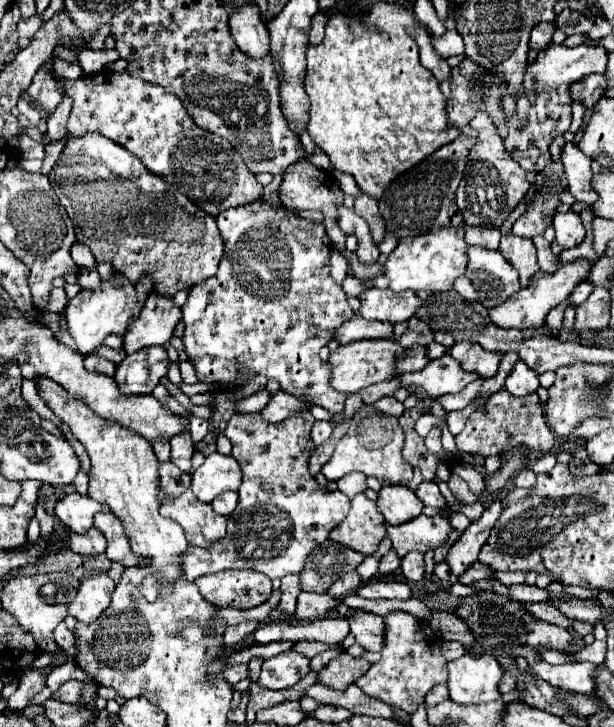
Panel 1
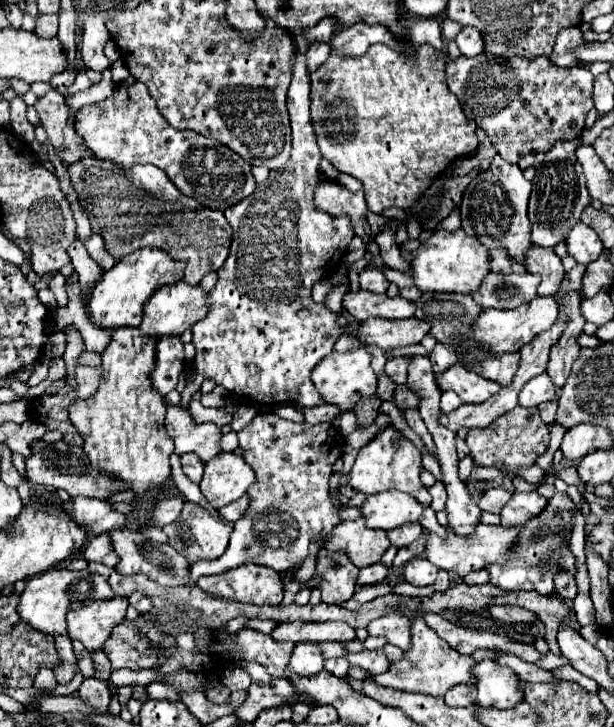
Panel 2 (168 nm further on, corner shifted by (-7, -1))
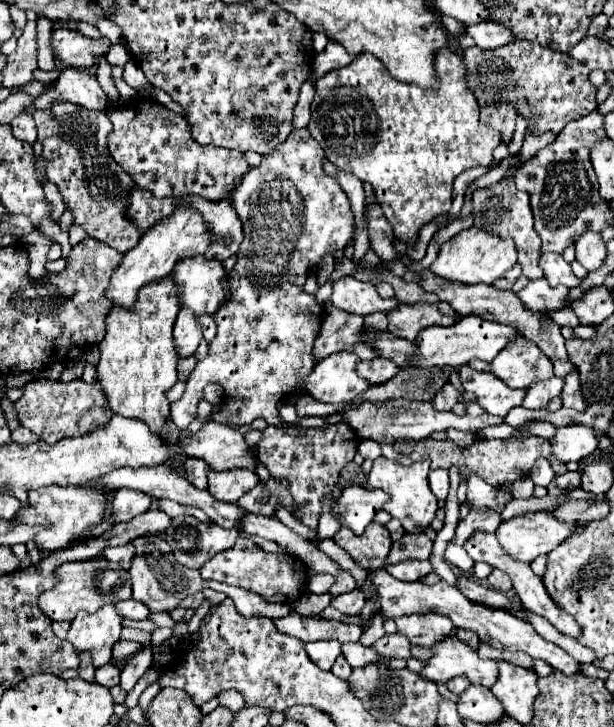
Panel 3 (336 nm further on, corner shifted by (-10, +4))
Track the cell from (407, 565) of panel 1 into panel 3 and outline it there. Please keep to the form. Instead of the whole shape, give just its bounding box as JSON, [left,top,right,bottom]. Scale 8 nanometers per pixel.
[385,560,431,582]

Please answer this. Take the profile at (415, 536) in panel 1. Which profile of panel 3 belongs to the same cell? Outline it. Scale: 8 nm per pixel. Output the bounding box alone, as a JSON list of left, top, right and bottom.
[495,512,583,562]

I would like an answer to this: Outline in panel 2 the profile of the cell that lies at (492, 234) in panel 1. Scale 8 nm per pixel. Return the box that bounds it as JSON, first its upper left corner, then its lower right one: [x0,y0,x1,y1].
[490,249,510,273]

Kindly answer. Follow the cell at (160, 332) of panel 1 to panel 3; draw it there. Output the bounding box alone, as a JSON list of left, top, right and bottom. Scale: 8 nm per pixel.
[173,258,227,316]

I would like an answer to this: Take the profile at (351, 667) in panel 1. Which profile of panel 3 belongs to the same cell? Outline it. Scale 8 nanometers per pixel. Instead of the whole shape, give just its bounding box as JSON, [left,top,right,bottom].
[373,634,411,658]

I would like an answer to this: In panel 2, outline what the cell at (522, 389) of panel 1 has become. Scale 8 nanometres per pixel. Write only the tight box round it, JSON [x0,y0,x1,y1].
[520,373,554,407]

